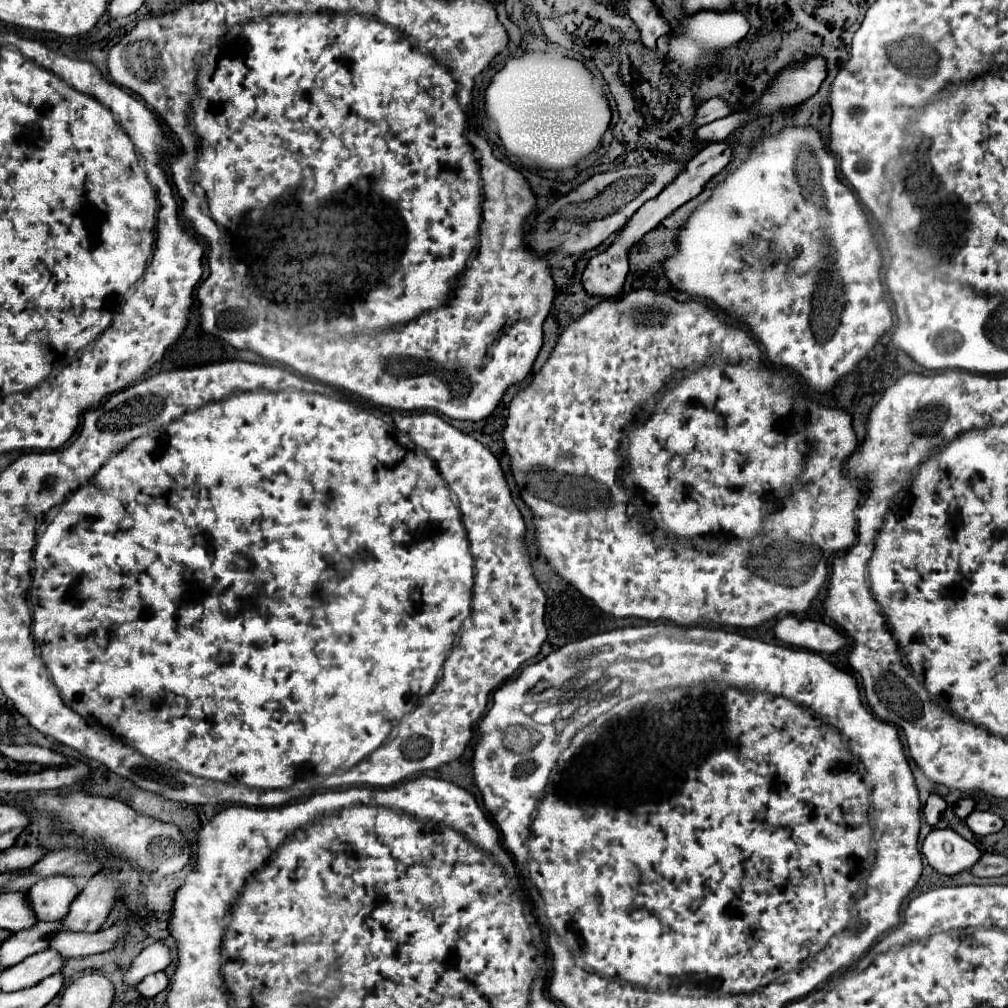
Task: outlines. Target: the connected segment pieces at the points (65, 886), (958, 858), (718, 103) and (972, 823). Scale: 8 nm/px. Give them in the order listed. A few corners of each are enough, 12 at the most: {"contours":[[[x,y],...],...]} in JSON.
{"contours":[[[54,875],[28,891],[38,921],[66,917],[80,893],[74,877]],[[932,829],[922,853],[946,875],[970,869],[980,851],[952,829]],[[722,97],[698,107],[694,123],[712,123],[732,113],[732,103]],[[972,811],[966,825],[976,835],[1000,831],[1004,821],[992,811]]]}

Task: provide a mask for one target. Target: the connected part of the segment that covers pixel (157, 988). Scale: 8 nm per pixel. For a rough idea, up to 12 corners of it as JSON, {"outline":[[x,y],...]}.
{"outline":[[164,971],[148,975],[136,989],[144,997],[154,997],[168,985]]}

